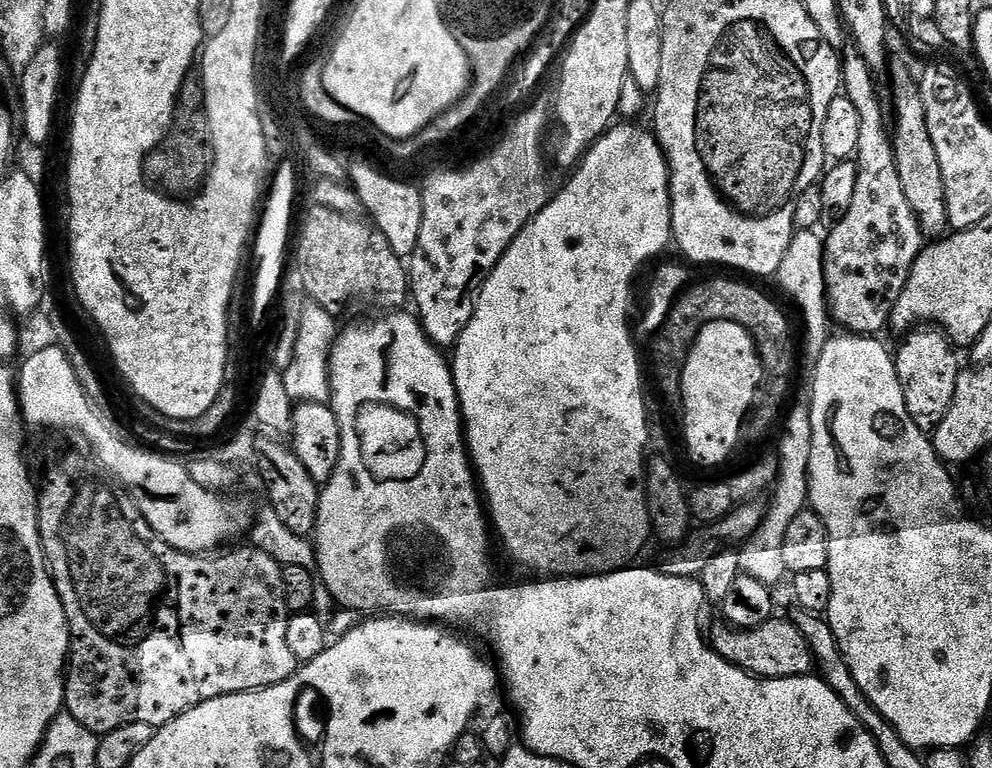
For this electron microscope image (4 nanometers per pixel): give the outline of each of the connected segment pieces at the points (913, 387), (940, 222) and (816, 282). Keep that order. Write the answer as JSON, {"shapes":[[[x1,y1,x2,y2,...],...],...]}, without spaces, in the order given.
{"shapes":[[[924,326,909,331,903,340,904,345,894,352,898,382,902,382,902,394,906,398,910,418,914,418,917,426,928,434,940,425,942,418,946,418,946,410,950,410,950,402,954,402,954,390,962,365,952,341,935,327]],[[896,30,889,31,888,34,888,54,890,60,890,72,892,68,892,108,890,104,890,116,896,119,890,128,892,138,892,149,894,150,894,162,898,166,898,178,902,182,902,191,906,193,906,199,910,201,910,210,920,223,925,237,940,238,949,231,948,215,946,214,946,182,942,182,942,165,938,162,938,153,934,151,934,141,930,139,930,126,926,126,926,102,922,102,920,85,917,77,912,77,912,72,908,69,908,64,902,57,906,55,908,48,904,45,902,37]],[[799,229,793,233,790,246,783,256,782,264,776,275,776,282,796,302,804,318,804,348,812,355,812,358,819,357,820,351,826,346,830,335,830,317,827,310,827,296,825,294,824,278,824,244,821,235,813,229]]]}

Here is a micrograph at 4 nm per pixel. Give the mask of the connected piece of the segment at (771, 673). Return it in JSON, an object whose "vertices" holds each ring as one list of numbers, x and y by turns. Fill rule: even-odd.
{"vertices":[[773,618,757,628,730,628,717,622,712,628,712,636,710,632,710,643,726,662,762,680,807,676,814,668,810,646,791,619]]}

